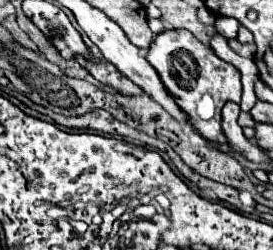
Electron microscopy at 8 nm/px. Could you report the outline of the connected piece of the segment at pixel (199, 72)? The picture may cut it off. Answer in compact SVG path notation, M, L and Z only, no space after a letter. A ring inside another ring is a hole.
M164 30L162 34L158 34L148 50L146 60L154 66L154 70L158 70L158 76L162 76L166 90L170 90L170 94L174 94L174 100L178 102L178 106L182 106L182 110L186 110L186 116L190 118L194 132L198 132L202 138L206 138L208 142L214 142L218 146L228 144L226 136L222 134L222 126L220 126L220 122L222 122L220 108L228 100L240 104L240 98L242 98L240 72L234 66L230 66L228 62L220 60L208 44L202 44L188 30ZM204 94L210 94L216 102L216 116L212 120L200 120L200 116L196 114L196 104Z

